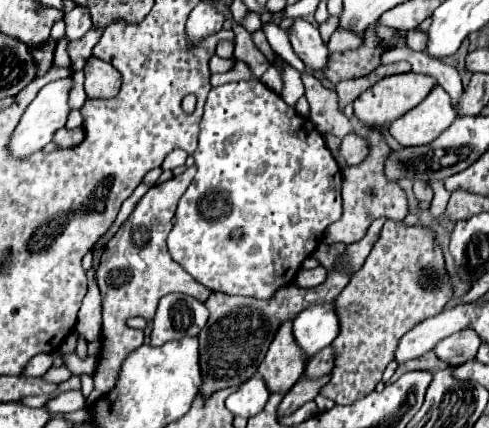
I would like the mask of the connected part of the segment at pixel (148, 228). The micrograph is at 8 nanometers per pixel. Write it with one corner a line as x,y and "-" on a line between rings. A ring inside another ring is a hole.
187,167
181,175
151,187
147,195
137,203
131,217
119,227
117,235
113,235
113,239
107,243
107,249
101,257
97,279
103,301
103,335
101,335
103,351
99,355
99,365
93,381
95,389
101,391
103,395
113,389
121,365
129,357
129,353
133,353
143,345
143,331
129,329
125,325
129,317
143,317
151,321
155,317
159,299
169,293
185,293
199,299
201,303
205,303
207,297
211,295
207,287
199,285
193,277
189,277
189,273
183,273
183,269
179,269
179,265
171,261
171,255
167,253
165,245
165,239
173,227
171,219
175,215
177,203
185,193
185,189
189,187
189,183
193,181
195,173
197,167

